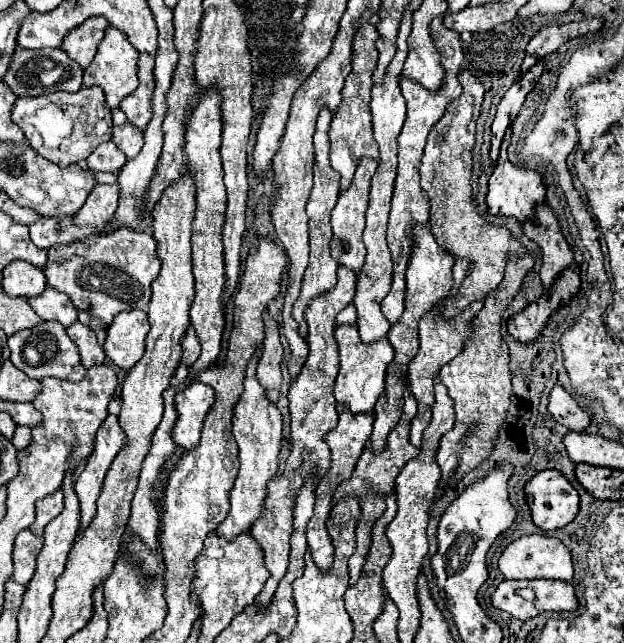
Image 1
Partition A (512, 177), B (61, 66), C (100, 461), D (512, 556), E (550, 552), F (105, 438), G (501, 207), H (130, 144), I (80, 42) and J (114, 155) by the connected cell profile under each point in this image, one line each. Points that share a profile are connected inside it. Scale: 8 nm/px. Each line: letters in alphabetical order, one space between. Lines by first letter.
A G
B
C F
D E
H
I
J

